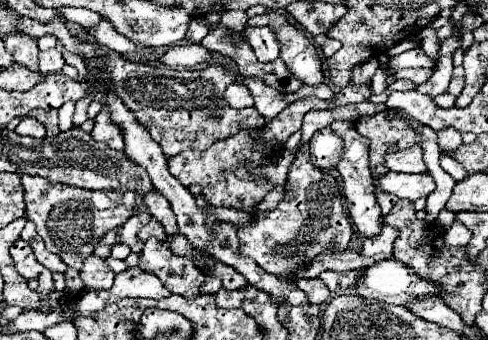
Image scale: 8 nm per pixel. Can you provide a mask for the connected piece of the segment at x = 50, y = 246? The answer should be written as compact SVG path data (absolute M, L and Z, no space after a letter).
M22 175L20 181L24 187L26 219L36 223L38 235L44 239L46 249L56 253L68 267L74 269L82 267L82 261L94 251L102 235L122 227L134 215L134 191L90 191L60 183L48 183L30 175Z

